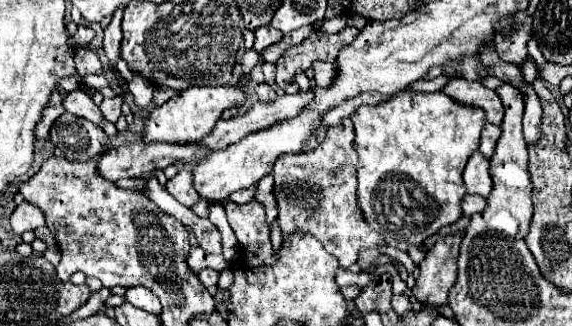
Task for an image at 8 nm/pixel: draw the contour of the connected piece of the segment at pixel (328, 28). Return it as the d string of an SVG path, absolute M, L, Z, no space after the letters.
M334 16L322 24L322 32L324 34L336 34L336 32L342 32L344 26L346 26L344 16Z

